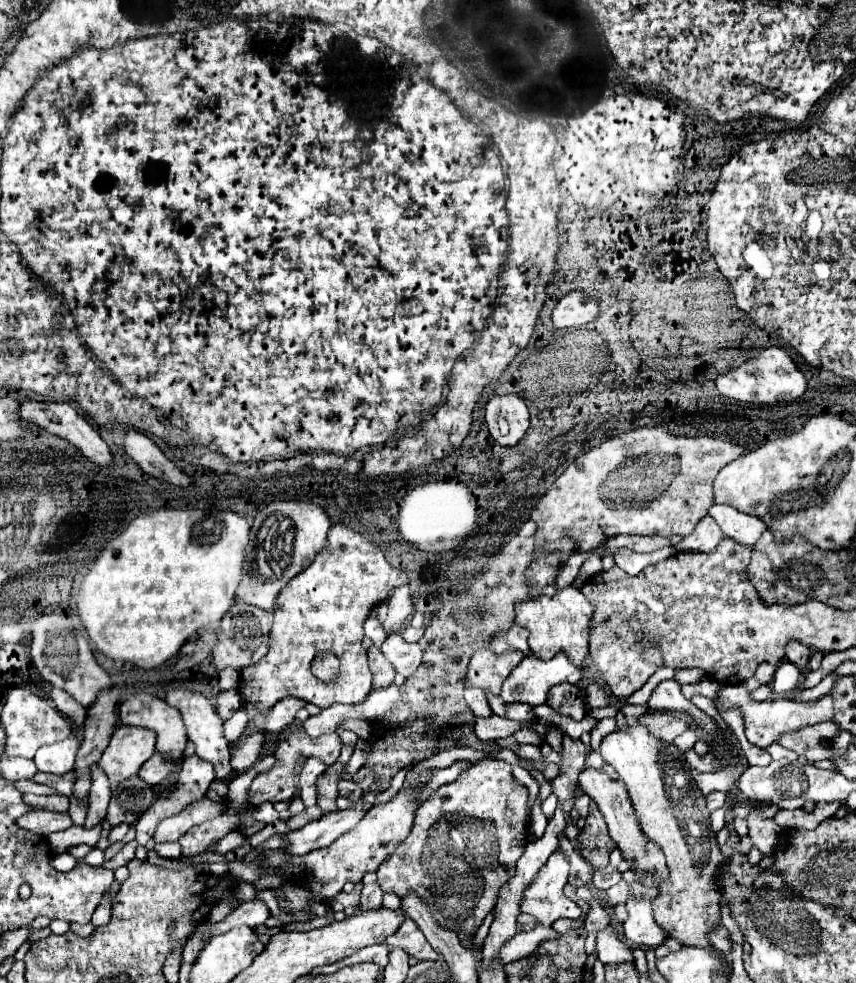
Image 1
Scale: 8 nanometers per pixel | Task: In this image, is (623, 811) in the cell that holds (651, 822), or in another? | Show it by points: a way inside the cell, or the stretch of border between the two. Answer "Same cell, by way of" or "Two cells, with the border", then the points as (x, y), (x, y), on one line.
Two cells, with the border (619, 779), (627, 788), (630, 800), (638, 813), (644, 834), (662, 848), (670, 874)

